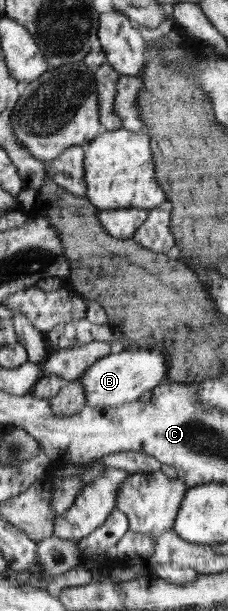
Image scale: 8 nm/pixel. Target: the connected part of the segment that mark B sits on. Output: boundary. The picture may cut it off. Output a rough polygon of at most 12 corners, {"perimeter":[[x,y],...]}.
{"perimeter":[[132,346],[79,378],[86,405],[137,401],[169,383],[162,351]]}

